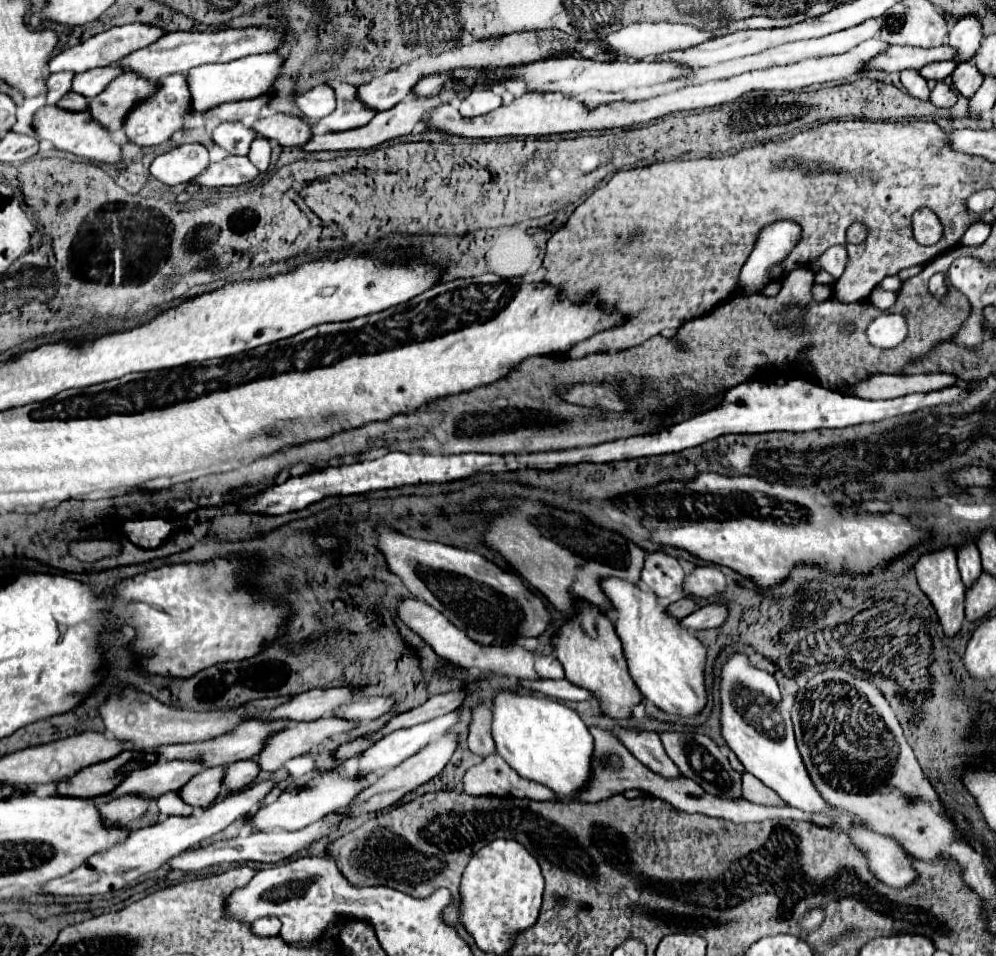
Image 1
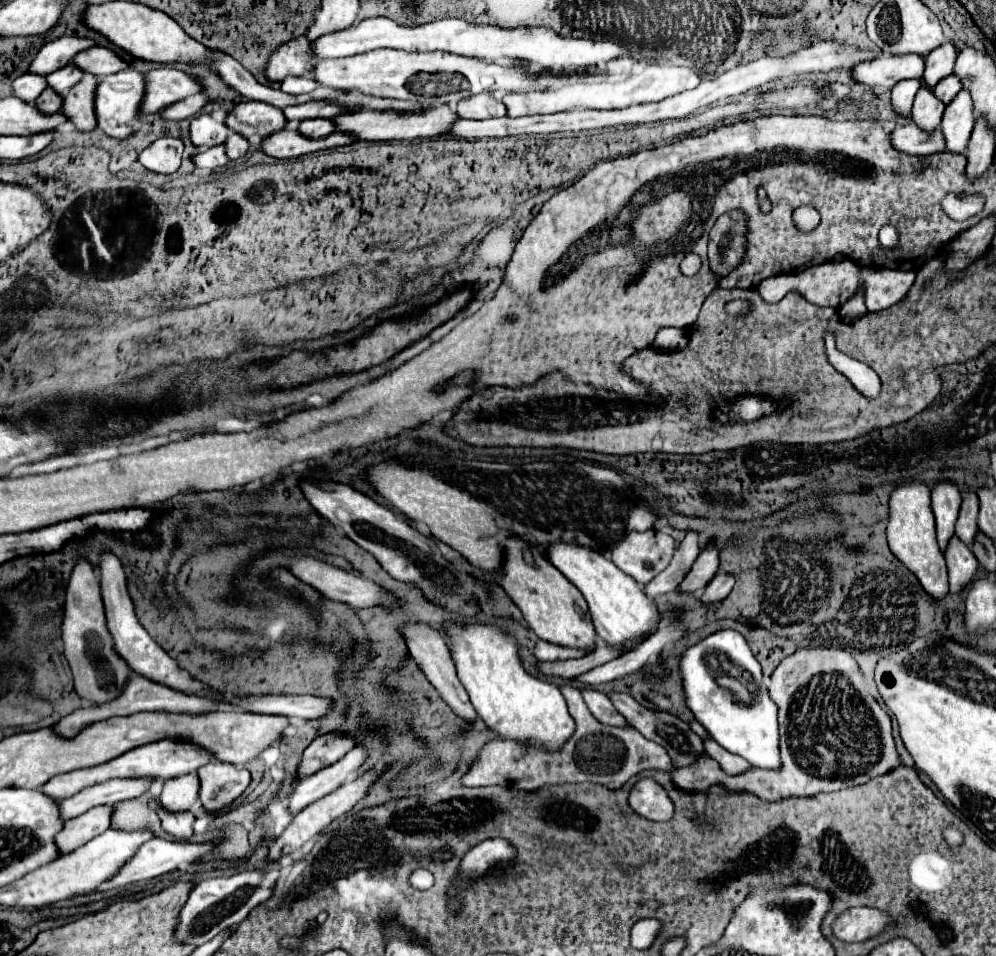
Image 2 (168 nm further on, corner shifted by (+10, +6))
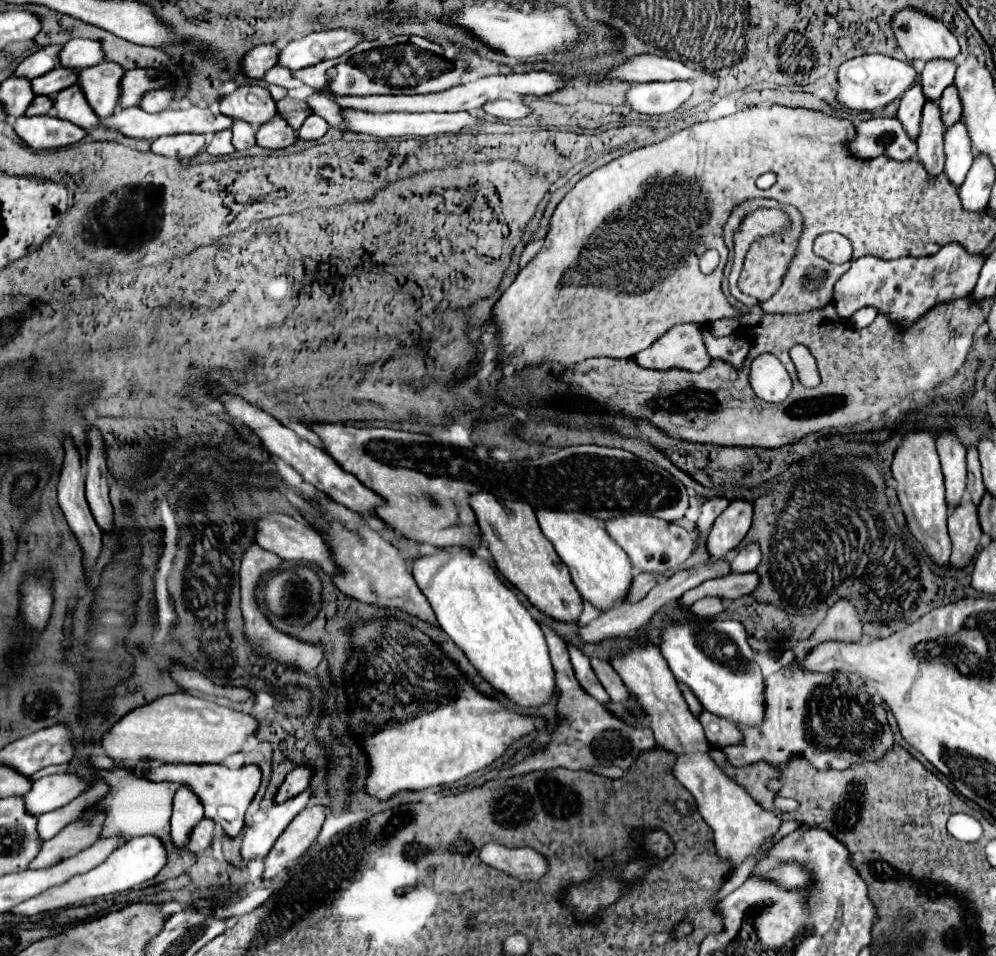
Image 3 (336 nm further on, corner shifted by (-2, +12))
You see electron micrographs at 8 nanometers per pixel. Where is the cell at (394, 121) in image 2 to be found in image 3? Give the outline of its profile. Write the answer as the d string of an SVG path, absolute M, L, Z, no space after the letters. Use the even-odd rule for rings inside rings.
M310 91L304 101L308 103L308 109L312 109L312 113L324 117L328 121L328 125L346 131L344 123L342 123L342 115L340 115L340 105L336 105L330 97L326 97L318 91Z

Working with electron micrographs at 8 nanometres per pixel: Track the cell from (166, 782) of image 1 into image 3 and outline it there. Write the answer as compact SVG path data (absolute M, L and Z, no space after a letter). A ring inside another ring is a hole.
M96 785L90 791L76 797L74 801L70 801L66 807L60 807L56 811L48 811L48 813L40 815L38 817L38 829L36 829L40 833L40 841L48 841L50 837L54 837L68 823L76 821L88 807L96 805L102 797L106 797L106 793L108 793L106 785Z

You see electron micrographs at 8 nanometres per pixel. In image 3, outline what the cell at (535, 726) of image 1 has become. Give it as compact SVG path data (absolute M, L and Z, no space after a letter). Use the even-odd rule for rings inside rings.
M460 547L456 553L436 551L432 555L420 555L410 561L414 581L432 605L440 627L466 653L466 657L486 681L490 681L500 693L504 693L522 707L546 703L554 695L556 683L544 635L528 609L516 597L516 593L498 577L496 569L488 563L488 559L478 553L480 551L474 551L472 547Z

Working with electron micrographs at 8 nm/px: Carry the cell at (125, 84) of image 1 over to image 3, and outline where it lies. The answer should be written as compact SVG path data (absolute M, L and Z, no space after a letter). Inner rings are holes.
M72 85L68 89L62 89L54 97L54 109L60 119L68 119L74 125L82 125L84 129L92 129L98 123L96 113L92 113L90 105L86 103L82 91L78 85Z

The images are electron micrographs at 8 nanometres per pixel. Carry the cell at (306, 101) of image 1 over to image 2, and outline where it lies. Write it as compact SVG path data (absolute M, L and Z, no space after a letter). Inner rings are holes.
M286 77L282 81L282 91L288 95L310 95L320 87L312 77Z

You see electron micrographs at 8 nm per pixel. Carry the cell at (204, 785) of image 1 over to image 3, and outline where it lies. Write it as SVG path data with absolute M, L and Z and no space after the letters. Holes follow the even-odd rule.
M180 787L174 795L174 813L170 827L170 839L176 849L186 847L192 829L198 825L198 821L202 821L202 817L204 809L200 799L188 787Z

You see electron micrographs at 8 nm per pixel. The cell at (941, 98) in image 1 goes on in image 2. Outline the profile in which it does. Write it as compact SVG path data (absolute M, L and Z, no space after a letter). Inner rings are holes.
M920 87L912 107L912 121L924 131L932 131L940 125L944 107L946 105L940 103L940 99L936 99L936 95L928 87Z

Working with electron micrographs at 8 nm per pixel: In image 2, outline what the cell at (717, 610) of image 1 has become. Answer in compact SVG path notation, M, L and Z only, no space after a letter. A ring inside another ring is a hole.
M718 573L704 589L704 595L700 597L702 605L716 605L716 603L722 603L724 597L728 597L728 593L732 591L734 587L734 577L728 575L728 573Z

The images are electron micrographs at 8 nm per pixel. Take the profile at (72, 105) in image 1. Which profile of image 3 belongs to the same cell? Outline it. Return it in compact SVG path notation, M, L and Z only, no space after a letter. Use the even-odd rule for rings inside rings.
M34 97L32 105L28 105L28 109L26 109L26 117L46 115L50 109L52 109L52 99L50 97Z

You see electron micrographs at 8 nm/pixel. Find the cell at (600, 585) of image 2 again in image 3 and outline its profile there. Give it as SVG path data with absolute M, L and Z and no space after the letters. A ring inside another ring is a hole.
M536 509L536 517L542 533L554 545L560 561L568 565L572 581L584 601L592 603L600 611L608 611L620 599L626 597L632 581L632 565L624 549L612 541L612 537L602 527L600 519L566 509Z

